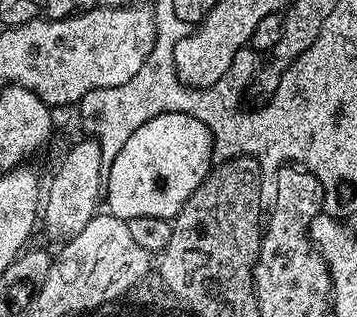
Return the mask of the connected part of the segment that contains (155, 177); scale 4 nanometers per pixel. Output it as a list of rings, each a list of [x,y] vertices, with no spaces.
[[[162,113],[144,122],[121,147],[120,154],[116,155],[116,160],[112,163],[111,172],[104,178],[104,204],[105,207],[106,204],[110,207],[107,208],[109,215],[124,221],[132,218],[164,218],[173,221],[188,198],[192,198],[200,182],[204,182],[204,178],[210,173],[215,159],[214,150],[216,143],[210,135],[210,127],[200,122],[199,118],[182,113]]]

